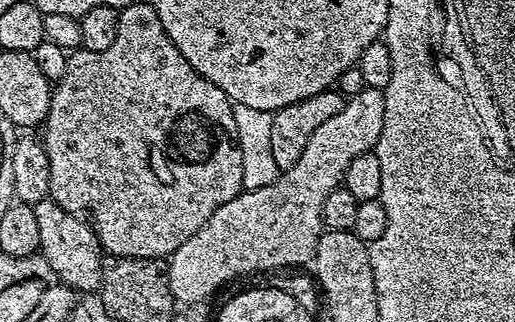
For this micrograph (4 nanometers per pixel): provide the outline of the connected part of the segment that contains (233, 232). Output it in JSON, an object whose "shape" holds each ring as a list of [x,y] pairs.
{"shape":[[[364,88],[361,93],[346,99],[343,110],[339,114],[327,118],[315,134],[311,134],[311,142],[303,149],[303,154],[295,166],[284,169],[275,182],[262,188],[251,188],[242,191],[231,202],[219,206],[215,214],[202,226],[179,250],[174,252],[167,264],[169,277],[169,292],[174,301],[193,304],[196,300],[205,300],[220,284],[241,276],[244,272],[257,272],[260,268],[273,268],[269,270],[289,270],[292,264],[308,265],[317,249],[317,239],[323,231],[321,215],[323,202],[331,190],[342,187],[347,166],[351,166],[354,158],[359,154],[374,151],[379,142],[379,134],[383,130],[383,106],[385,93],[380,88]]]}

